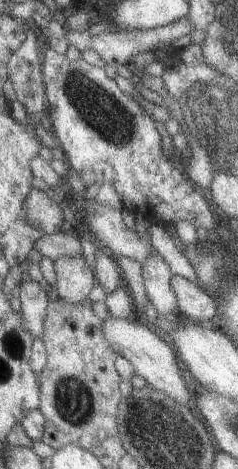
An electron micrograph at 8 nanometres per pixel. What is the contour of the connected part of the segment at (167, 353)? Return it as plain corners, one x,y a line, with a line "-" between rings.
109,317
107,321
103,321
101,331
103,331
105,343
111,347
111,351
119,351
121,357
125,357
133,365
135,377
141,377
145,381
145,385
159,391
163,397
175,399
181,405
185,405
189,401
189,391
193,387
189,387
185,377
181,375
181,369
177,365
177,353
161,339
159,333
149,331
147,325
143,323
143,319
123,321
123,319

